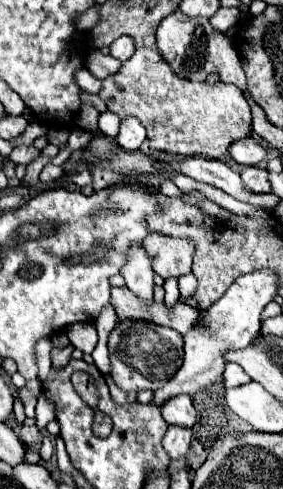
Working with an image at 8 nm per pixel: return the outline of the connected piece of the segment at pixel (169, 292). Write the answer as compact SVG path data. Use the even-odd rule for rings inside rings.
M168 278L168 280L164 282L164 290L164 302L168 308L172 308L180 297L180 290L178 290L178 278Z

